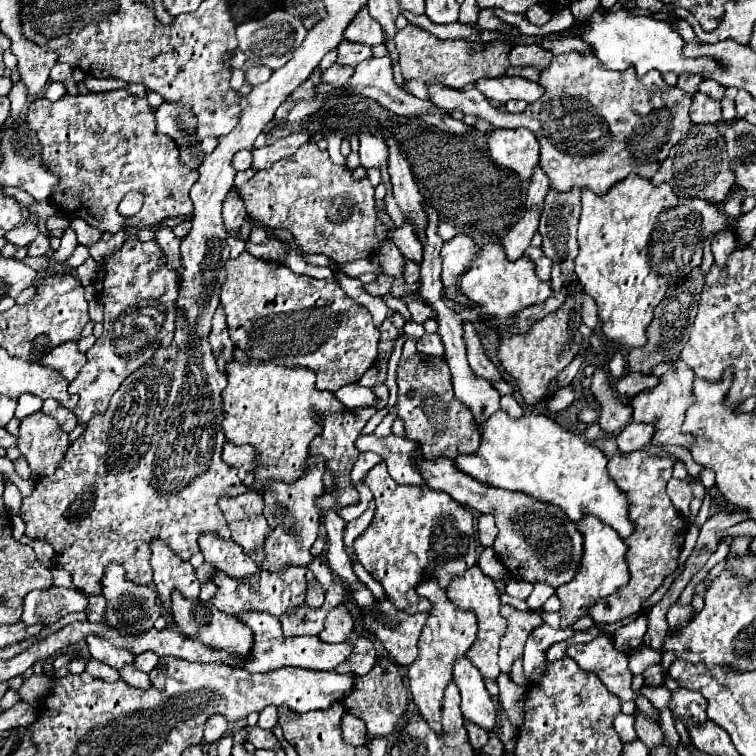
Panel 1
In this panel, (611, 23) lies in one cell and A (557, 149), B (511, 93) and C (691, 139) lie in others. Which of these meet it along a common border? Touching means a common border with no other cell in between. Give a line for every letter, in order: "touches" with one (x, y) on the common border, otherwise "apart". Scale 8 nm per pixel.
A: touches (625, 69)
B: apart
C: apart

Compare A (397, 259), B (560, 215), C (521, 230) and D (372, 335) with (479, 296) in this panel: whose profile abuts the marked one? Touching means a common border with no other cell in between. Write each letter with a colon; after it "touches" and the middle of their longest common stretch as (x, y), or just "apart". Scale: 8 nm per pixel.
A: apart
B: touches (538, 303)
C: touches (505, 254)
D: apart

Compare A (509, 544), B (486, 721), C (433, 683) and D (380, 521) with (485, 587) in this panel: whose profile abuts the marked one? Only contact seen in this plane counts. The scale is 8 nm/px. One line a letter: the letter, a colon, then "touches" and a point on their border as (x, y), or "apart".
A: apart
B: touches (475, 667)
C: touches (465, 611)
D: touches (459, 576)

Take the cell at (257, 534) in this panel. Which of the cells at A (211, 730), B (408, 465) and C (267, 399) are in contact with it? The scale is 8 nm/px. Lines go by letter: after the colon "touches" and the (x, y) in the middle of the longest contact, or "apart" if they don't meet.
A: apart
B: apart
C: touches (256, 491)

